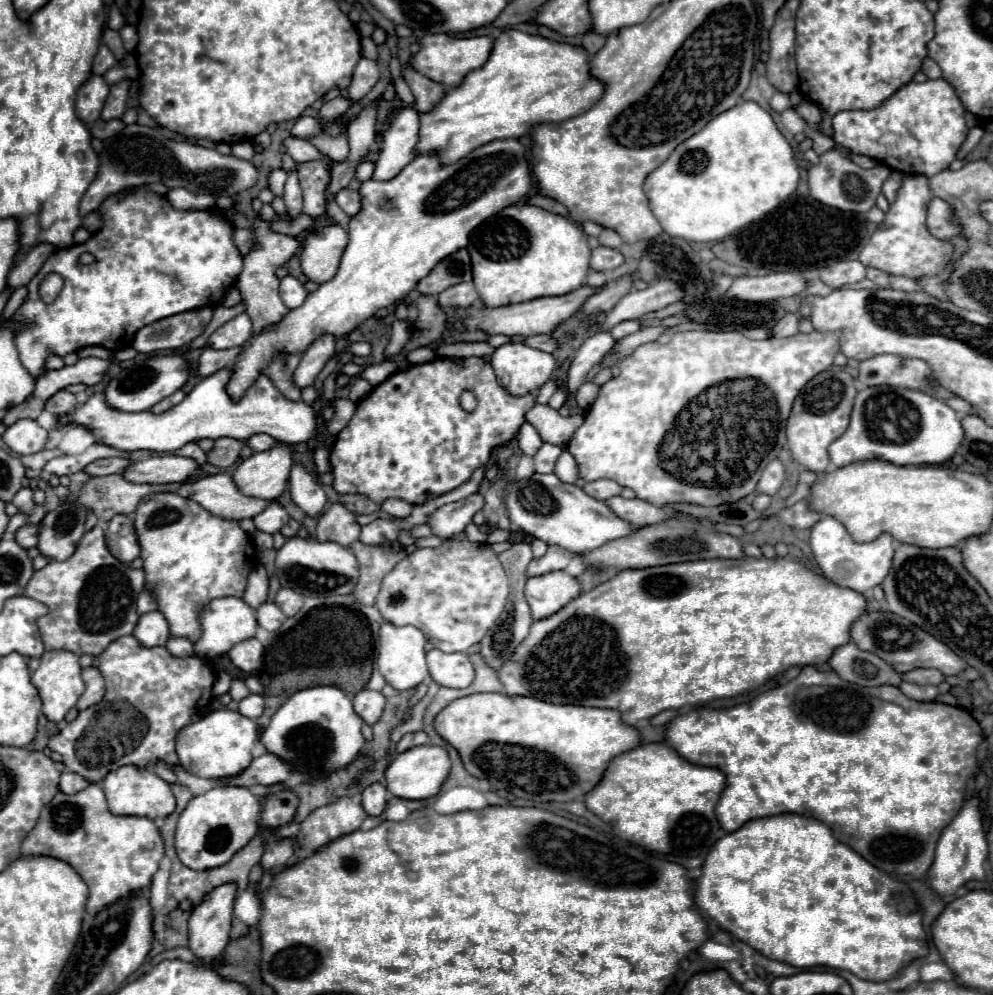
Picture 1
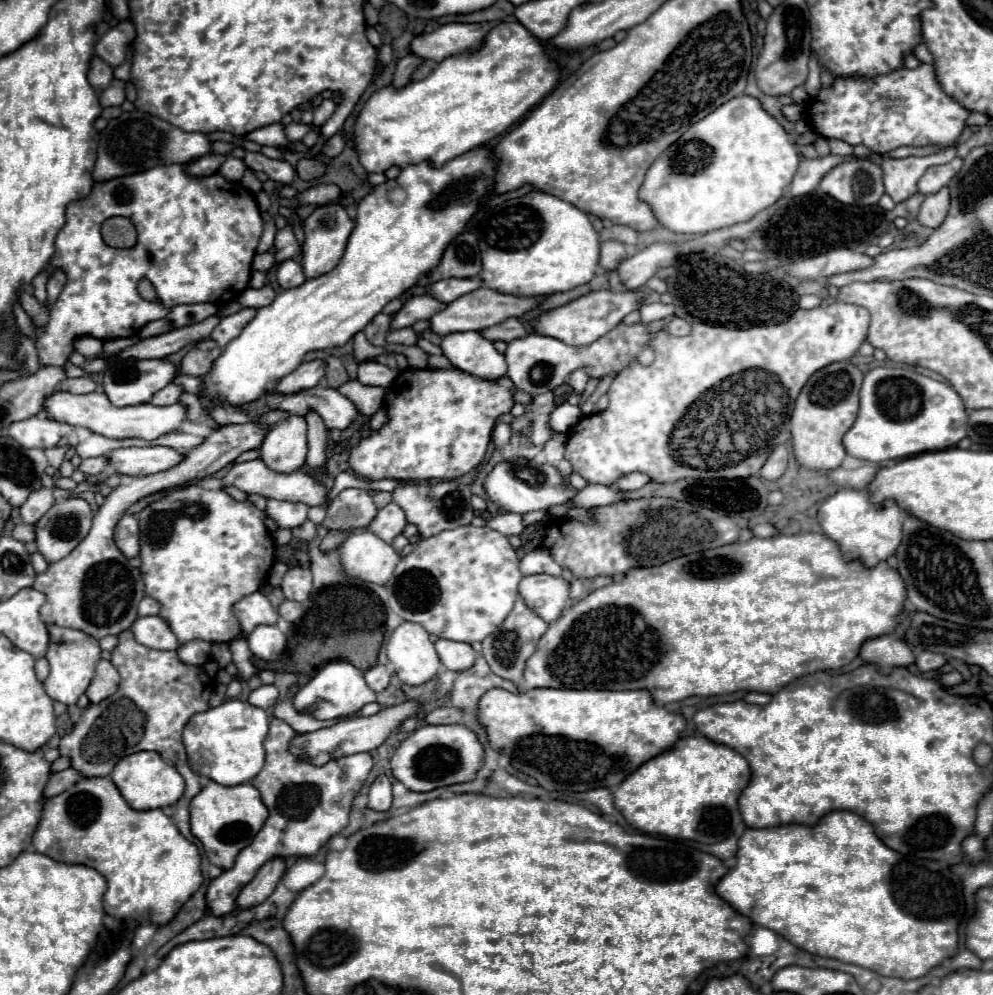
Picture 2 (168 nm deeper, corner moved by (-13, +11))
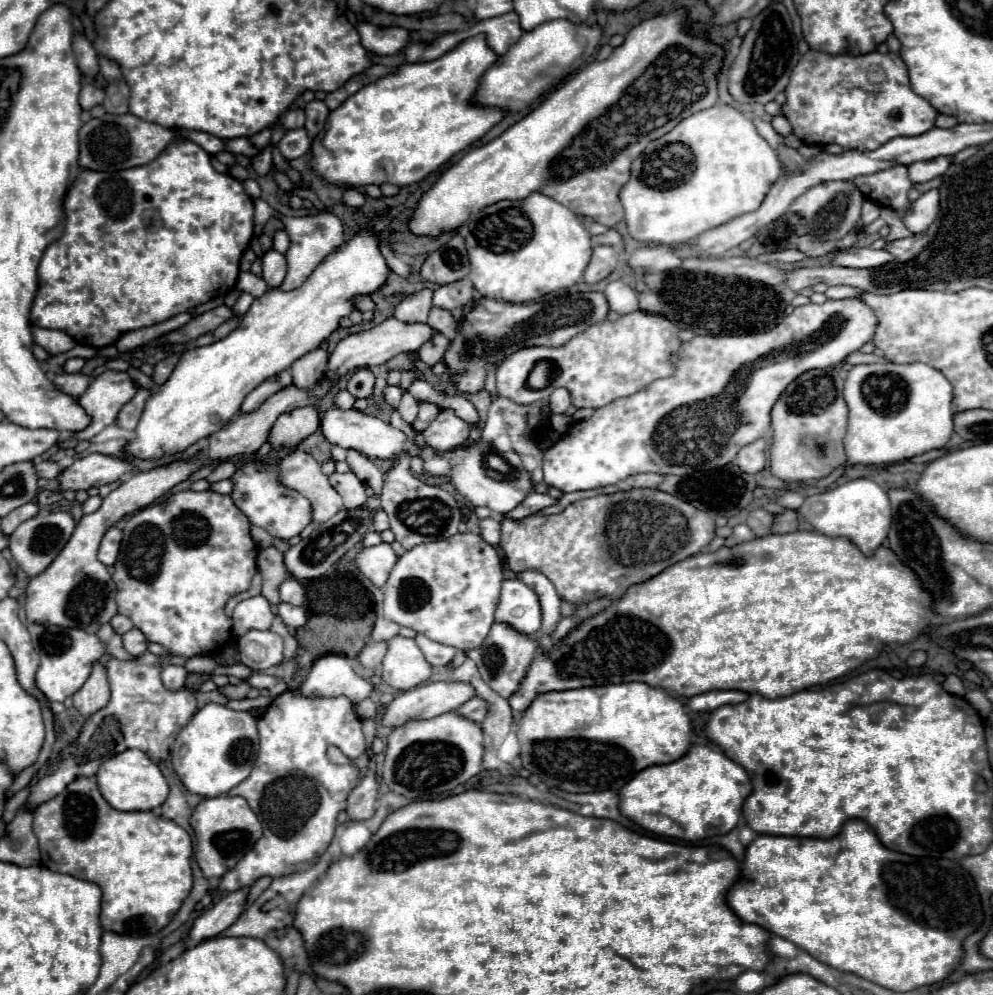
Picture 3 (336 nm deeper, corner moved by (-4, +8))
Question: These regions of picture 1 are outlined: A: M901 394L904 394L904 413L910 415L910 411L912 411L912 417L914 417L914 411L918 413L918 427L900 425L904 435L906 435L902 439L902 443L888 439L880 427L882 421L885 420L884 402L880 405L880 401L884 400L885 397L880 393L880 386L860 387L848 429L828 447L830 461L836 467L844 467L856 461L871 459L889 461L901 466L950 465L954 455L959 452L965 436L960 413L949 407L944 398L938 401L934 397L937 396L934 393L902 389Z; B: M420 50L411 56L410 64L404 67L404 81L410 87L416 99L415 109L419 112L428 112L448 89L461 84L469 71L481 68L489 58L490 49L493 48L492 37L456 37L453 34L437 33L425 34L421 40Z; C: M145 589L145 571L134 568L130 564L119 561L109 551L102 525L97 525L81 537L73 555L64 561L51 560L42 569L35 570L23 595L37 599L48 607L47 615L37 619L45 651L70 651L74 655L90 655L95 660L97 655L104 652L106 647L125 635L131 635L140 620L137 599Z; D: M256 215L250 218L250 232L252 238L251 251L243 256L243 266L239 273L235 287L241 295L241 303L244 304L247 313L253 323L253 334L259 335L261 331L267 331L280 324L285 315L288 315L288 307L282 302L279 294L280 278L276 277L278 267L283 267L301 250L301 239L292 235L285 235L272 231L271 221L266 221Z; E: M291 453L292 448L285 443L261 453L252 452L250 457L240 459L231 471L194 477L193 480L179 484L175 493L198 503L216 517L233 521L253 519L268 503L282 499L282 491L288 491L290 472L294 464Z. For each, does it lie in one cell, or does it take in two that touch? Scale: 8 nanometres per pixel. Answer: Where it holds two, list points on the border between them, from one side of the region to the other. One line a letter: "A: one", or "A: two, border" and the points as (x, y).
A: one
B: two, border (411, 63), (411, 66), (421, 74), (439, 82), (447, 89)
C: one
D: one
E: two, border (230, 471), (233, 483), (243, 494), (263, 498), (270, 502)

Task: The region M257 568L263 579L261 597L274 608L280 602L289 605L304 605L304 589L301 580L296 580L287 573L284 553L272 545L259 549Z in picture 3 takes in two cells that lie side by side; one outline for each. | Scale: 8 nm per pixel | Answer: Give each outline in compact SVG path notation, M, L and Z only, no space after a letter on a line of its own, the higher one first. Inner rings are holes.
M274 545L260 548L257 555L257 568L263 579L261 597L264 597L270 606L275 608L281 602L279 587L284 579L289 577L284 563L284 553L276 549Z
M292 576L286 577L279 587L279 597L281 602L289 605L304 605L304 589L300 585L301 580L296 580Z

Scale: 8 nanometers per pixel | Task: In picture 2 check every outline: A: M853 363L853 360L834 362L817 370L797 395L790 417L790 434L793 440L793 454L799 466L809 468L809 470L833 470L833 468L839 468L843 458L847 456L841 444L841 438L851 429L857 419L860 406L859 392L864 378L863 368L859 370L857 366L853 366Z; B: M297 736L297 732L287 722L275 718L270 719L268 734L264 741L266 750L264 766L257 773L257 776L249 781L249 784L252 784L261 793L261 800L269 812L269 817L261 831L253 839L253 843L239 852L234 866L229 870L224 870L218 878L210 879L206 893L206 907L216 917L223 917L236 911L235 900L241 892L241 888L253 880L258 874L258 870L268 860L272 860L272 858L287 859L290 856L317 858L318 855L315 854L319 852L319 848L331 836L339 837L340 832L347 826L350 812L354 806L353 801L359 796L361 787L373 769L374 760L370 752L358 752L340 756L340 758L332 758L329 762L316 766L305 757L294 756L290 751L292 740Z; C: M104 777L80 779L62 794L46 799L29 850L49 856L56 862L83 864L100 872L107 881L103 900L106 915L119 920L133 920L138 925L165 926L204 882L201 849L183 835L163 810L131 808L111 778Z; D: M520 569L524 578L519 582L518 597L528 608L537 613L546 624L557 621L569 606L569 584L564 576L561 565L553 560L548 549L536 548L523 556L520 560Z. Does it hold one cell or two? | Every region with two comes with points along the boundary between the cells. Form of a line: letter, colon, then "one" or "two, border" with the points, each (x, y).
A: one
B: one
C: one
D: two, border (524, 576), (534, 573), (563, 576)

